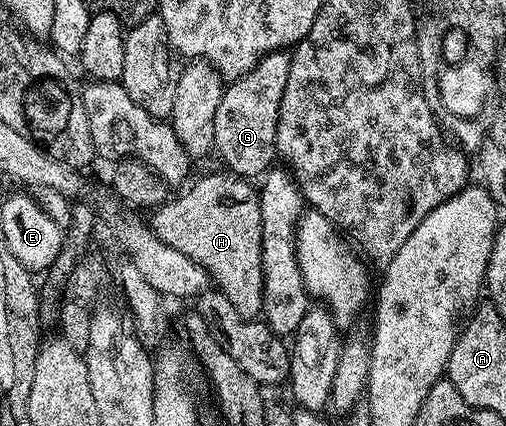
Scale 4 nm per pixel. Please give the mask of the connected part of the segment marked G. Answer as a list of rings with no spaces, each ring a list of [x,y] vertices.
[[[286,50],[274,51],[261,57],[247,75],[224,86],[221,105],[217,105],[217,117],[213,117],[214,150],[219,151],[222,166],[231,174],[251,181],[254,175],[262,176],[276,162],[277,117],[289,81],[290,64],[291,57]]]

